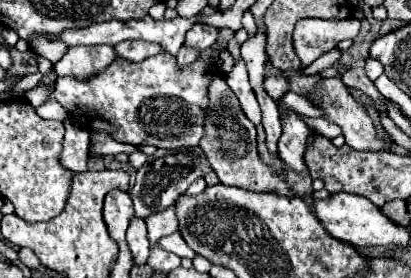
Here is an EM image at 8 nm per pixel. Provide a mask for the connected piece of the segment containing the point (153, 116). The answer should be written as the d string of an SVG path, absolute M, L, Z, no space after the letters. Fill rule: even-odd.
M161 52L157 56L145 58L141 62L129 62L123 58L115 58L113 64L109 64L103 72L93 76L89 82L79 82L73 78L61 78L57 80L57 90L53 92L53 98L85 128L91 130L105 130L115 140L125 144L151 144L155 148L195 148L199 140L203 138L203 124L205 124L205 108L209 104L209 84L215 76L219 76L221 70L215 62L203 62L195 60L191 64L179 66L175 56L169 56L167 52Z

